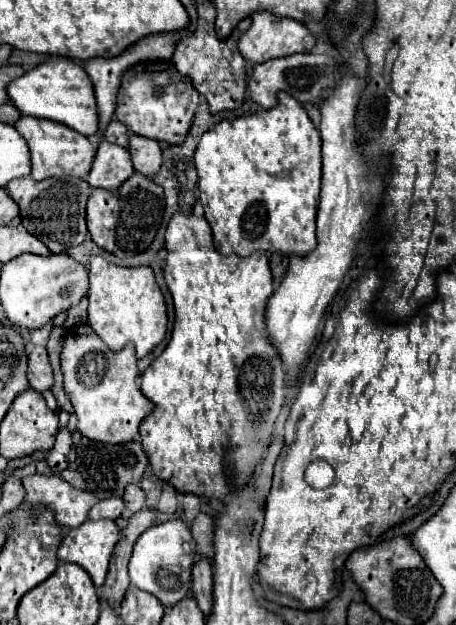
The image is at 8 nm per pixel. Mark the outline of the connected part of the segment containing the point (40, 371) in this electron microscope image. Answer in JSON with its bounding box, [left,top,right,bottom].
[27,347,53,393]

